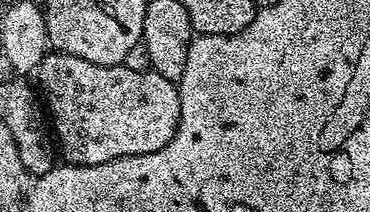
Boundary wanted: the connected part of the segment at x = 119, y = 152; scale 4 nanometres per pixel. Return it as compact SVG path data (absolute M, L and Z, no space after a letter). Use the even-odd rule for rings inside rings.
M50 51L39 63L35 81L51 118L60 156L70 165L98 165L120 157L154 153L171 143L179 127L176 84L152 69L131 71L123 63L87 63L87 59L75 55Z

